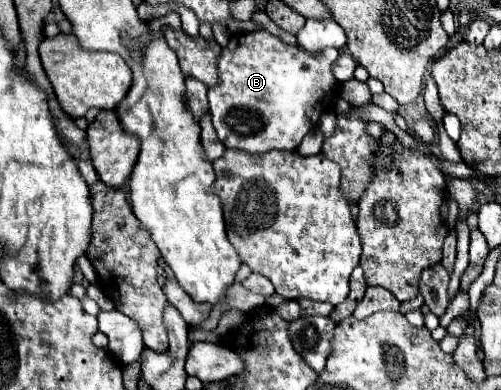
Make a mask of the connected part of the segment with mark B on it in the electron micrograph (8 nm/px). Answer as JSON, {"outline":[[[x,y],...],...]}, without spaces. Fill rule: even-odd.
{"outline":[[[266,30],[232,36],[218,58],[220,84],[208,90],[210,116],[220,142],[250,154],[296,150],[338,94],[338,80],[332,74],[338,56],[334,48],[308,54]]]}

